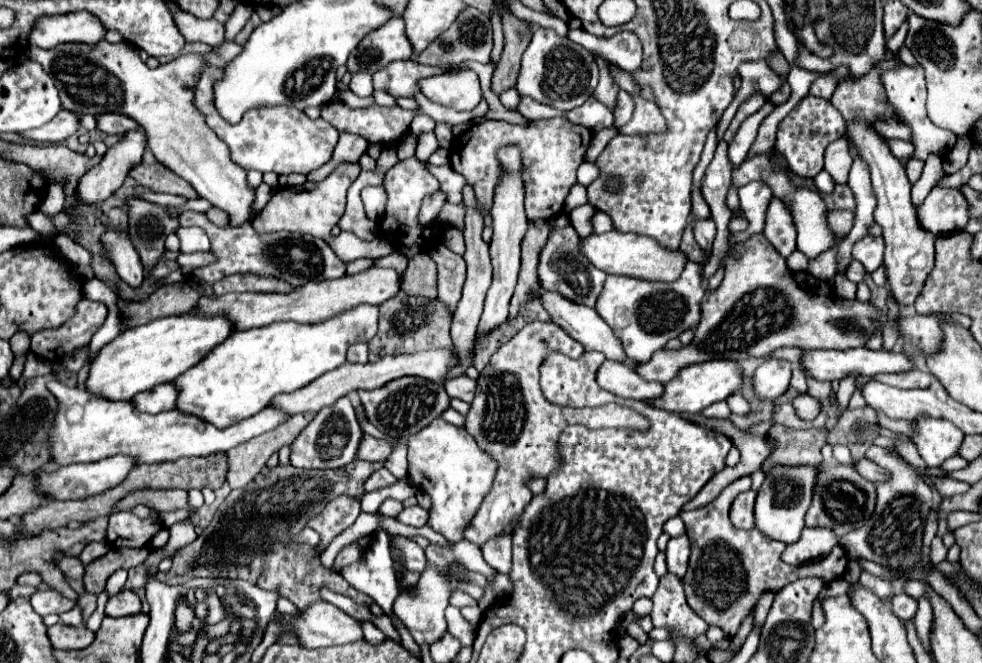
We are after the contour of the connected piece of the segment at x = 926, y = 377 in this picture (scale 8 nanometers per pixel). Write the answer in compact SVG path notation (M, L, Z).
M916 368L904 374L878 374L874 376L874 380L888 386L896 386L896 388L928 388L932 382L932 374L928 370Z

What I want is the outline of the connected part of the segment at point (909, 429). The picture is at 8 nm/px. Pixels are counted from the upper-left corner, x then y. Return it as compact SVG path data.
M877 411L879 424L884 428L887 428L893 432L901 433L907 437L911 437L913 434L913 428L915 421L908 420L896 420L888 418L882 411Z

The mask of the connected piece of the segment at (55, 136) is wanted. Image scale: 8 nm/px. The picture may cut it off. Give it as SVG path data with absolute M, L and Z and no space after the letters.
M62 110L62 112L58 112L58 116L54 120L50 120L42 128L36 128L32 132L20 132L20 136L32 138L32 140L38 140L38 142L62 142L68 136L76 134L78 128L80 128L78 116Z

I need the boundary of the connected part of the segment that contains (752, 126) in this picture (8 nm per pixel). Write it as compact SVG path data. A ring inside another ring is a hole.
M766 102L762 110L758 110L758 112L752 114L748 120L744 120L744 124L742 124L740 130L738 130L738 134L736 134L734 140L730 142L730 146L728 146L728 156L730 156L730 160L734 162L736 168L746 160L748 150L750 150L754 138L756 138L756 132L758 132L760 122L762 122L772 110L774 110L774 106L772 106L770 102Z

